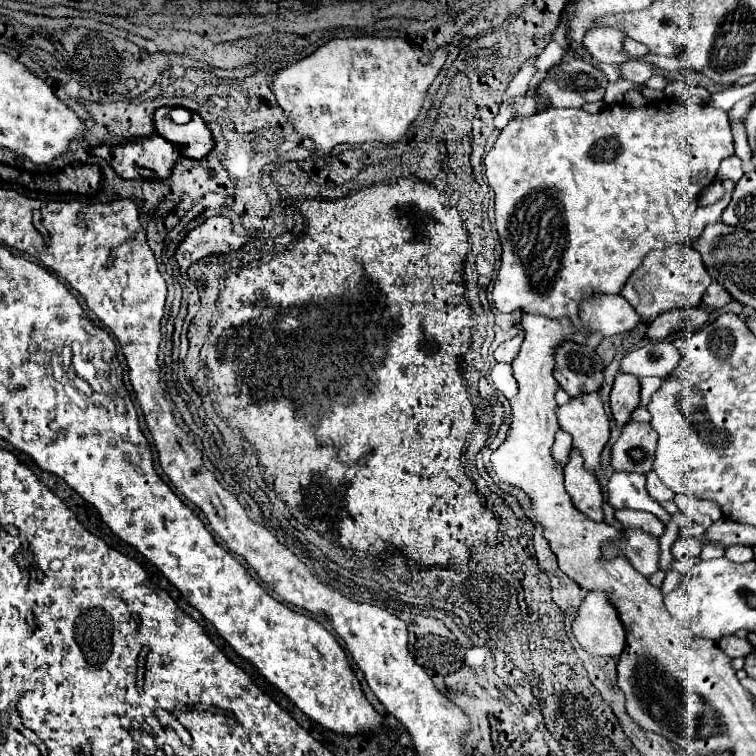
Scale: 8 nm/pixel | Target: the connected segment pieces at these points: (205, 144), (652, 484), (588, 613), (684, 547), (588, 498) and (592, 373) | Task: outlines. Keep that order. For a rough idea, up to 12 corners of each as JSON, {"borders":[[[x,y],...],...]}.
{"borders":[[[171,108],[153,114],[159,136],[181,146],[183,156],[205,158],[215,140],[205,120],[171,120]],[[647,474],[647,492],[659,504],[673,500],[675,492],[657,478]],[[587,592],[573,634],[619,658],[625,628],[607,592]],[[679,536],[671,544],[671,554],[699,556],[703,540]],[[571,450],[563,468],[573,506],[601,522],[603,494],[595,474]],[[585,344],[557,348],[553,376],[571,398],[605,384],[603,360]]]}

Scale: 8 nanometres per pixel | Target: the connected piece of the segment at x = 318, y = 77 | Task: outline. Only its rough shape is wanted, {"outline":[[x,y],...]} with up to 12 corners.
{"outline":[[333,38],[271,88],[319,156],[403,140],[445,58]]}

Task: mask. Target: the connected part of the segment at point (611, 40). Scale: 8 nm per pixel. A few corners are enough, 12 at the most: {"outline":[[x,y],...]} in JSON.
{"outline":[[616,27],[589,30],[585,48],[597,62],[619,64],[627,36]]}

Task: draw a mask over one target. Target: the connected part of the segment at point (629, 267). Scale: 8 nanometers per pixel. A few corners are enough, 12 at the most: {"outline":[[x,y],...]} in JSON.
{"outline":[[547,108],[485,156],[499,312],[687,238],[727,112]]}

